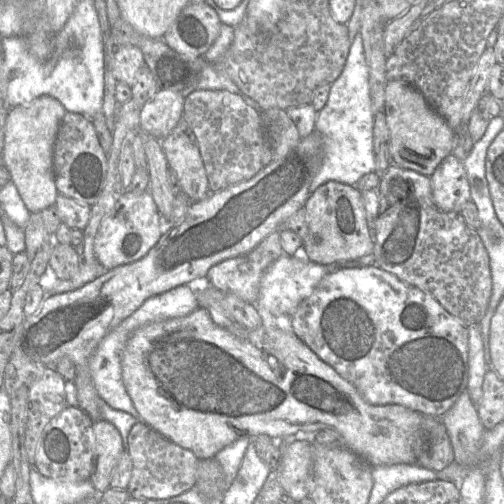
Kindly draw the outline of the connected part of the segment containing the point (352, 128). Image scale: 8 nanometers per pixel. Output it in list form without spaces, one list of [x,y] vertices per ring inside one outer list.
[[[358,32],[350,46],[341,74],[331,83],[327,103],[317,115],[315,131],[322,136],[324,155],[320,169],[309,187],[309,195],[326,182],[356,185],[362,176],[374,172],[376,168],[373,150],[374,116],[368,65],[362,36]]]

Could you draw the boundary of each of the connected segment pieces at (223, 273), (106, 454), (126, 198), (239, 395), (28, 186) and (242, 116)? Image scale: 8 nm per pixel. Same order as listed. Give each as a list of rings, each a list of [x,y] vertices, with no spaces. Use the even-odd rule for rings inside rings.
[[[275,230],[247,254],[224,260],[212,266],[205,278],[211,286],[235,294],[247,303],[255,305],[264,272],[283,254],[280,245],[280,230]]]
[[[104,419],[94,421],[94,435],[90,482],[99,493],[103,493],[110,488],[111,477],[125,448],[118,429]]]
[[[127,190],[100,223],[94,242],[95,257],[105,270],[130,264],[143,258],[161,235],[160,214],[150,192]]]
[[[201,307],[186,316],[152,322],[135,330],[128,339],[123,353],[122,380],[142,421],[173,443],[192,451],[199,460],[214,458],[220,450],[242,437],[255,437],[261,434],[266,434],[271,438],[287,437],[299,431],[307,433],[316,433],[320,430],[334,431],[342,436],[346,448],[359,455],[372,467],[417,463],[426,446],[426,435],[423,429],[425,415],[398,404],[371,405],[367,403],[353,384],[323,362],[294,333],[261,325],[248,331],[246,337],[239,338],[215,324],[209,313]]]
[[[43,95],[28,104],[10,108],[7,114],[1,164],[9,171],[11,180],[31,213],[55,205],[59,194],[54,181],[53,148],[65,113],[65,108],[57,99]]]
[[[197,90],[184,99],[183,116],[193,132],[205,168],[210,192],[218,192],[255,176],[263,167],[261,155],[265,142],[260,111],[247,105],[241,96],[227,90]]]

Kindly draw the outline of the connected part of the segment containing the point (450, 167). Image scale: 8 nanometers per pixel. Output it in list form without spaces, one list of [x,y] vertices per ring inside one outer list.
[[[452,153],[444,158],[431,176],[432,197],[444,212],[460,212],[470,200],[470,187],[463,162]]]

